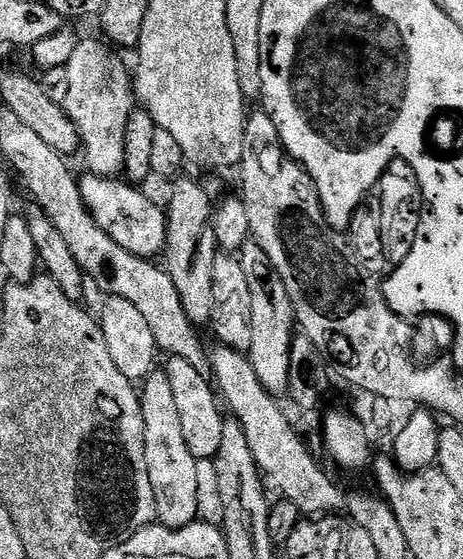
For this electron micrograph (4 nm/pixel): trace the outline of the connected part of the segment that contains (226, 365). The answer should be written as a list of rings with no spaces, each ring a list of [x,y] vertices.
[[[218,345],[215,348],[210,355],[209,378],[228,411],[230,406],[229,414],[240,421],[259,471],[272,487],[274,482],[275,489],[279,491],[277,494],[292,501],[292,505],[296,505],[304,517],[330,517],[338,513],[341,507],[343,510],[348,503],[347,492],[342,492],[330,480],[329,473],[310,456],[309,449],[294,432],[289,417],[282,412],[278,404],[281,402],[267,393],[260,377],[256,377],[256,369],[252,369],[249,358],[231,347]]]

